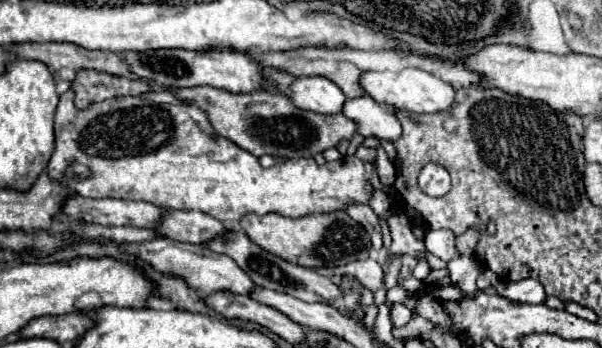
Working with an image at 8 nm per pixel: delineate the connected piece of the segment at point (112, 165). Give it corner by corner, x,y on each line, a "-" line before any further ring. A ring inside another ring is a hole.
67,90
59,98
59,106
55,112
55,150
51,160
47,162
45,172
51,180
69,186
79,196
143,200
163,210
199,210
217,218
233,230
239,228
241,216
249,212
259,216
277,212
287,218
301,218
313,212
343,210
349,202
369,202
371,184
367,180
367,172
363,170
363,160
355,156
345,156
341,158
341,162
325,162
321,166
313,158
293,158
281,162
279,166
275,164
271,168
261,168
257,156
215,134
207,114
197,106
153,104
145,98
121,96
91,104
87,110
77,110
73,104
73,96
73,90
-
69,162
79,162
87,166
91,176
85,180
79,180
77,176
67,176
65,168
69,166

